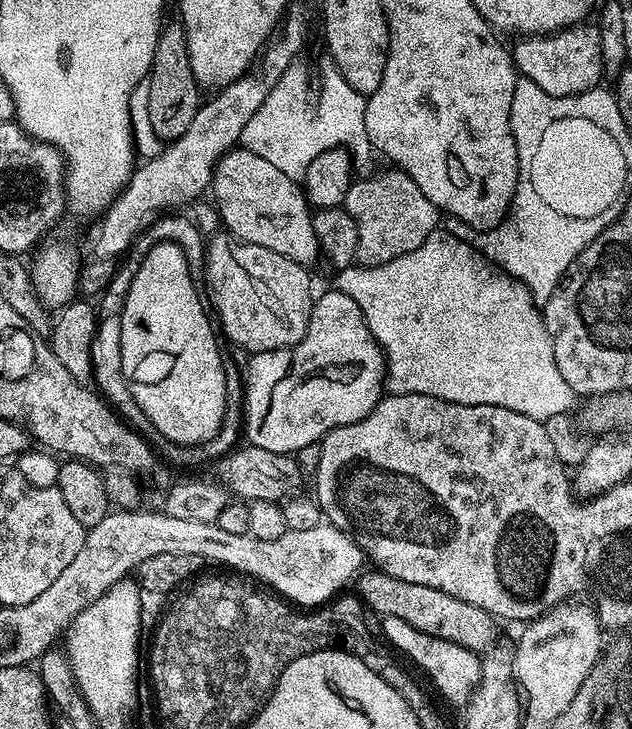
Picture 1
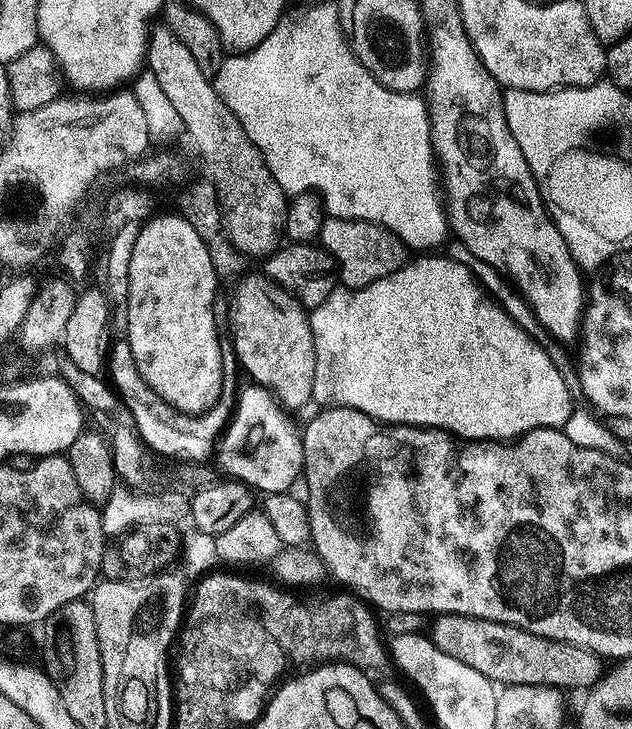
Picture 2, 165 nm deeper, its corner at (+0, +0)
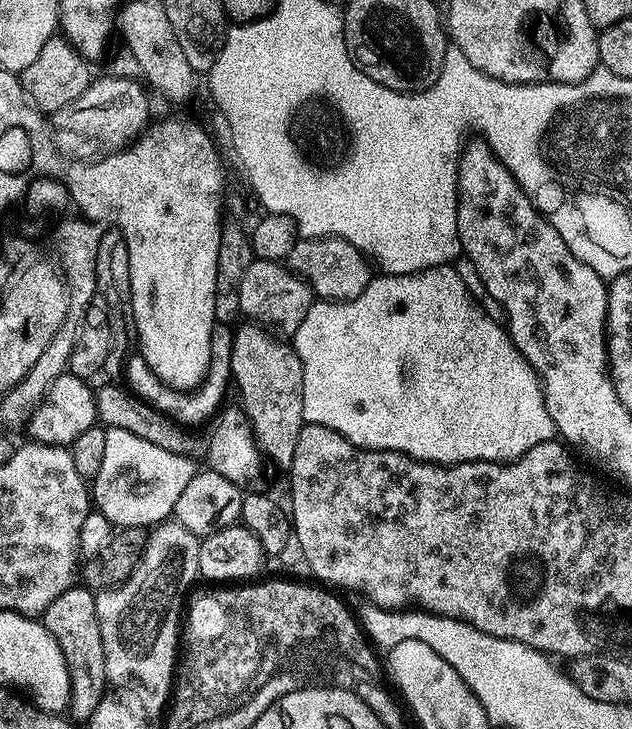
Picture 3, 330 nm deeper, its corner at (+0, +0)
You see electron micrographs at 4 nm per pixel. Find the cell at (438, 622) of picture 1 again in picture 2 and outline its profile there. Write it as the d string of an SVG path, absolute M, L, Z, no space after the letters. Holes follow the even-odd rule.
M439 613L433 620L430 638L432 644L448 654L465 662L478 673L500 686L509 684L542 684L545 688L581 688L587 690L602 675L601 657L589 648L579 648L566 642L542 638L530 634L518 626L502 622L490 622L468 615Z

